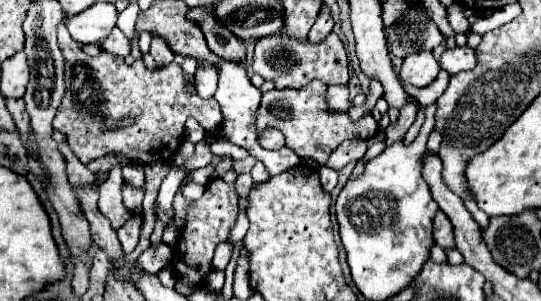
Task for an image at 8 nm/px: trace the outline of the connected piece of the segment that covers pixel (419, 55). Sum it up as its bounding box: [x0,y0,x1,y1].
[399,50,439,88]

